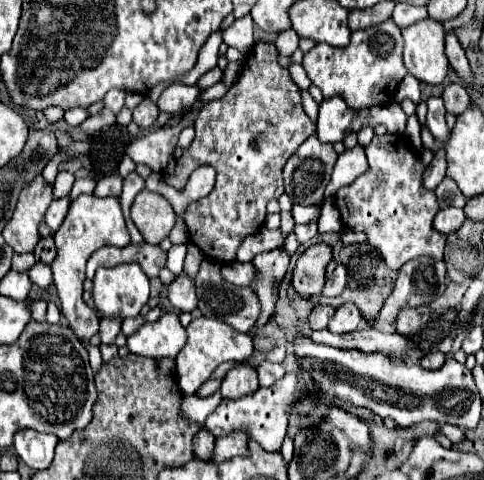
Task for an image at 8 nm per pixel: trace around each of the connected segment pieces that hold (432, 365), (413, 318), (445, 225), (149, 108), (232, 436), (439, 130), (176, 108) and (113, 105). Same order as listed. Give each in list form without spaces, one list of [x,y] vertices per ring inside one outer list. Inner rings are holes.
[[[429,351],[423,359],[421,359],[421,367],[423,369],[439,369],[443,363],[445,363],[447,355],[443,351]]]
[[[425,305],[423,307],[415,307],[415,309],[403,307],[399,311],[399,317],[397,317],[397,333],[405,335],[405,337],[411,337],[419,329],[423,329],[429,321],[431,321],[429,307],[425,307]]]
[[[445,207],[445,209],[439,209],[437,215],[435,215],[435,229],[439,233],[453,233],[461,227],[461,223],[465,221],[465,213],[463,209],[457,209],[457,207]]]
[[[145,97],[145,99],[133,109],[133,121],[135,121],[141,129],[153,127],[155,121],[157,121],[157,115],[159,115],[159,109],[157,109],[157,105],[155,105],[149,97]]]
[[[235,429],[215,439],[215,449],[209,461],[225,461],[237,455],[249,455],[249,435],[243,429]]]
[[[431,97],[427,101],[427,123],[425,127],[433,133],[437,143],[445,143],[449,139],[449,129],[445,125],[445,107],[441,97]]]
[[[173,83],[161,93],[157,105],[161,111],[167,111],[171,115],[179,115],[179,113],[183,113],[185,105],[191,105],[195,101],[197,93],[199,93],[199,87],[195,87],[195,85],[187,87],[187,85]]]
[[[111,89],[105,95],[105,107],[113,109],[115,113],[119,113],[121,111],[121,105],[125,103],[125,95],[127,95],[127,91],[123,91],[123,89]]]

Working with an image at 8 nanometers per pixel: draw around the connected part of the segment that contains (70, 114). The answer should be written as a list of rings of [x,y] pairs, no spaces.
[[[79,107],[79,109],[71,109],[71,111],[65,111],[65,121],[69,123],[69,125],[81,125],[85,119],[89,117],[89,111],[87,109],[83,109],[83,107]]]

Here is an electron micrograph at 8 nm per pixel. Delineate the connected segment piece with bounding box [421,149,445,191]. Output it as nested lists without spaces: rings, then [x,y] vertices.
[[[437,149],[431,165],[425,169],[425,177],[423,177],[421,185],[425,189],[433,191],[443,181],[443,177],[445,177],[445,153],[443,153],[443,149]]]

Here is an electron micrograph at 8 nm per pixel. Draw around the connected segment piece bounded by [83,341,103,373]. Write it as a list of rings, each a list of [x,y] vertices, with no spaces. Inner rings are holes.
[[[83,341],[83,343],[85,343],[85,347],[87,347],[91,368],[94,373],[97,373],[103,363],[99,348],[95,345],[91,345],[89,341]]]

